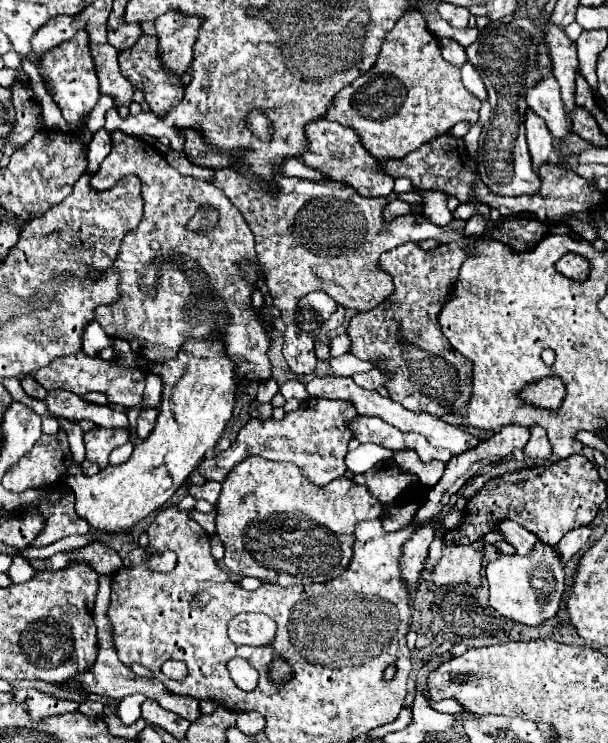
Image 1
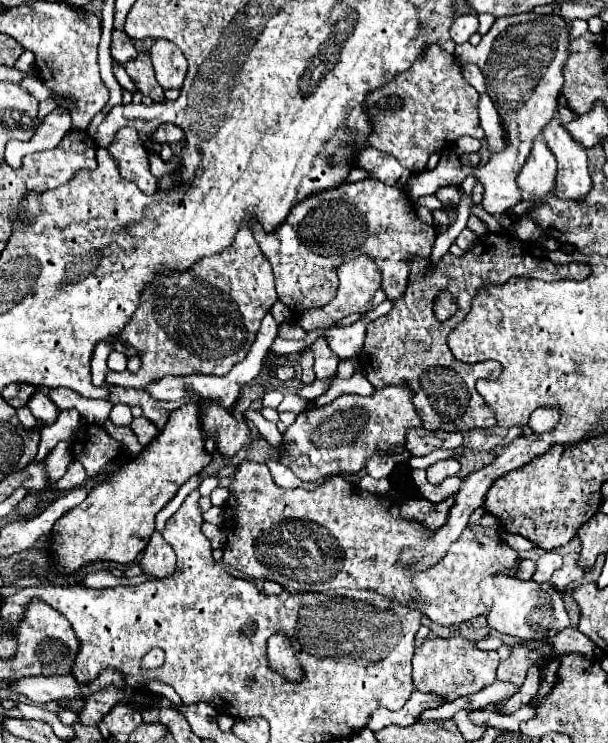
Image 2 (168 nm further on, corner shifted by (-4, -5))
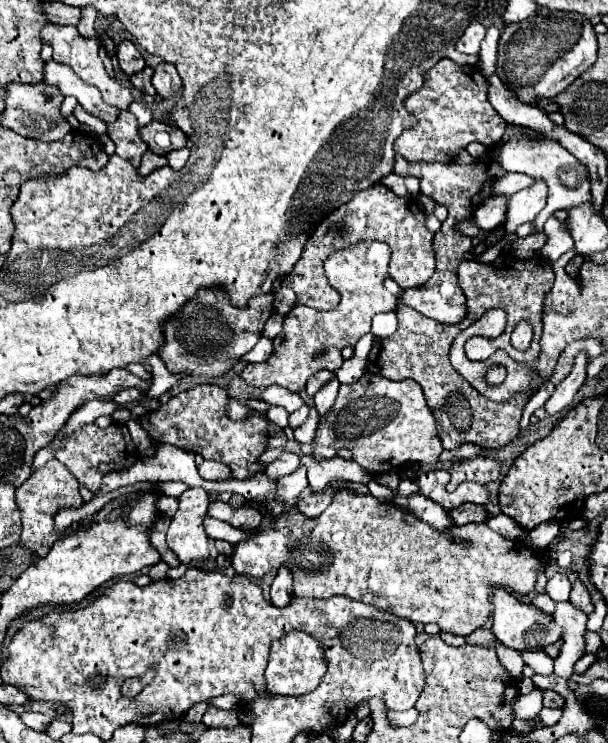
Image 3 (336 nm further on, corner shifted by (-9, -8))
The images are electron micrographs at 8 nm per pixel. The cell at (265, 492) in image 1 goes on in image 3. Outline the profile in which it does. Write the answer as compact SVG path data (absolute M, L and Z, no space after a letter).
M342 490L342 492L338 492L338 494L334 496L334 502L332 502L318 518L306 518L306 516L300 514L296 508L292 508L288 514L276 516L274 528L266 528L266 530L262 530L258 536L254 536L252 540L234 546L232 566L234 566L236 574L244 574L244 576L250 576L250 578L260 578L260 576L264 576L266 572L278 570L282 564L286 564L286 566L292 570L292 574L294 574L294 596L300 596L300 598L332 598L332 596L342 594L342 596L346 596L346 598L358 600L358 602L372 604L374 608L380 608L380 610L384 610L384 612L390 612L390 614L398 616L398 618L410 620L410 622L414 622L414 624L416 624L416 622L420 622L420 624L436 622L442 632L452 632L452 634L458 634L458 636L468 636L470 632L474 632L476 628L480 628L480 626L488 620L488 616L490 616L490 612L492 612L492 602L490 602L488 590L490 590L490 588L506 588L506 590L512 590L512 592L518 594L518 596L530 594L530 592L534 590L534 586L536 586L538 572L548 568L548 564L542 562L542 558L544 558L544 556L550 556L550 558L552 558L554 552L558 550L558 542L560 542L558 538L554 538L546 550L538 550L538 548L526 546L524 542L508 540L508 538L504 538L504 536L492 532L486 524L454 526L450 532L456 534L456 536L460 536L460 538L464 538L464 540L468 540L468 542L462 544L462 546L460 546L460 544L454 544L454 542L450 540L450 536L444 536L442 532L430 528L426 522L418 520L412 512L400 510L400 508L394 506L392 502L386 504L386 502L378 502L378 500L376 500L374 496L370 496L370 494L366 494L366 496L360 496L360 494L358 494L358 496L356 496L356 494L350 494L350 492L344 492L344 490Z

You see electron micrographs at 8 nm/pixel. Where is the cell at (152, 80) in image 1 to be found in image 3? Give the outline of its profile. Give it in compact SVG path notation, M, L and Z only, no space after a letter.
M144 68L142 72L134 74L134 76L130 78L132 86L138 88L138 90L142 90L142 92L146 92L146 94L150 94L150 96L154 96L156 90L154 90L154 86L152 86L152 72L154 72L152 68Z

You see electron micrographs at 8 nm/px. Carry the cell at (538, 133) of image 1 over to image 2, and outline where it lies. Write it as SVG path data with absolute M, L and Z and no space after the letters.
M539 135L533 141L531 153L527 157L527 163L523 165L517 185L523 191L523 199L541 199L545 193L555 189L555 173L557 173L557 163L547 149L547 143Z

